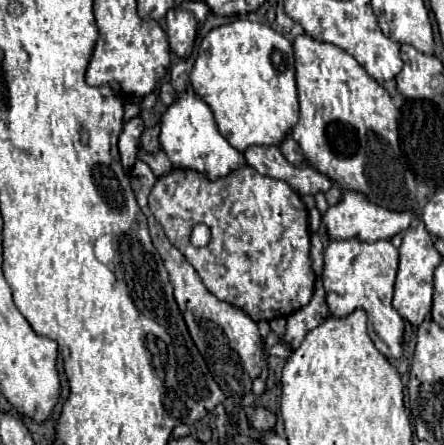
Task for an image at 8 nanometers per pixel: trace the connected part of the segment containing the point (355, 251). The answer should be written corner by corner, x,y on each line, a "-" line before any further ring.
343,239
329,243
329,247
325,249
323,267
323,287
327,291
329,313
335,317
345,317
357,307
363,307
369,317
369,337
387,359
401,357
403,319
391,305
397,275
397,259
397,247
391,241
367,243
361,239

